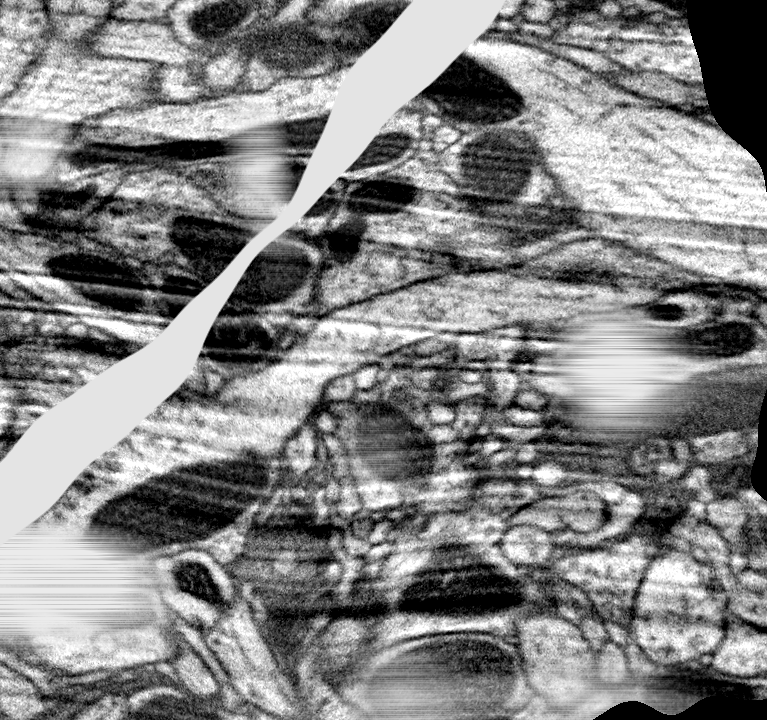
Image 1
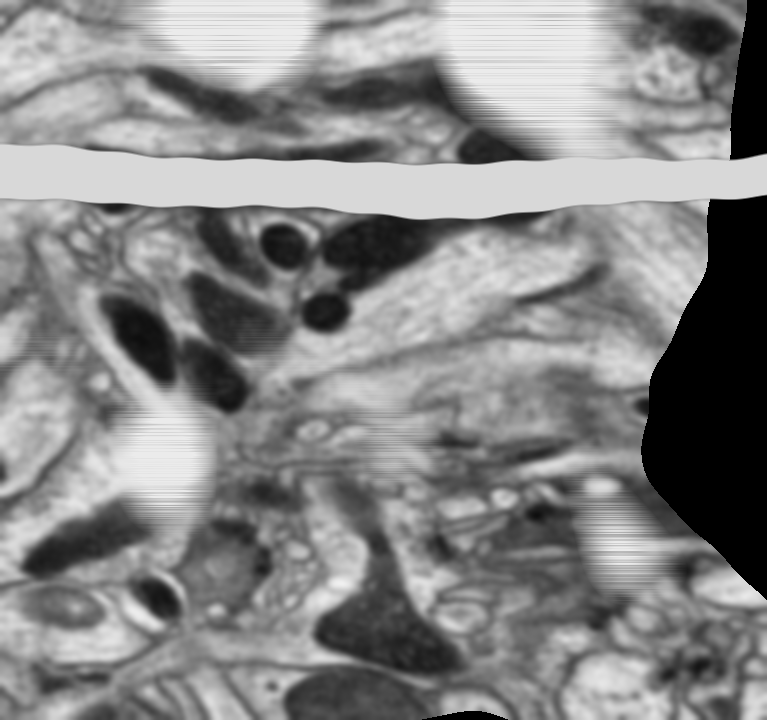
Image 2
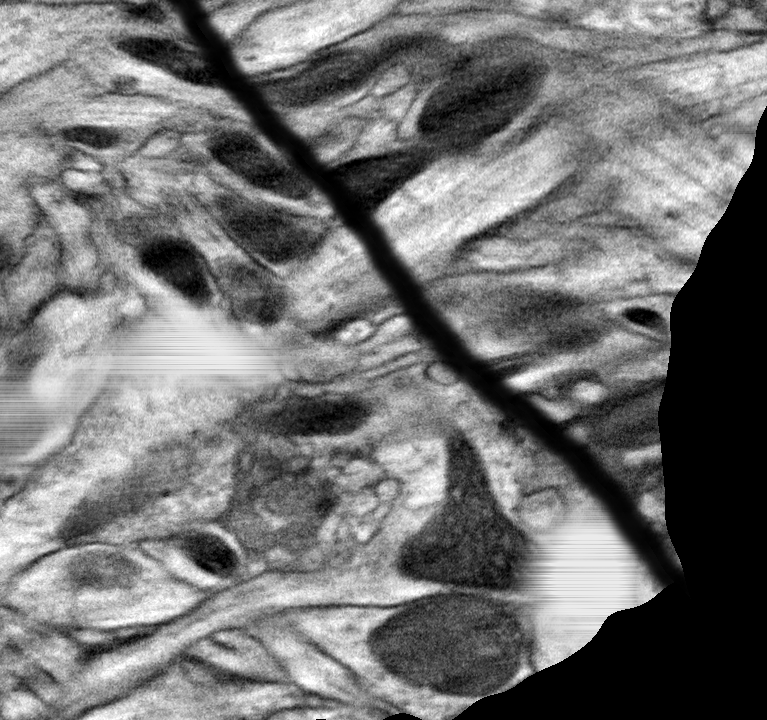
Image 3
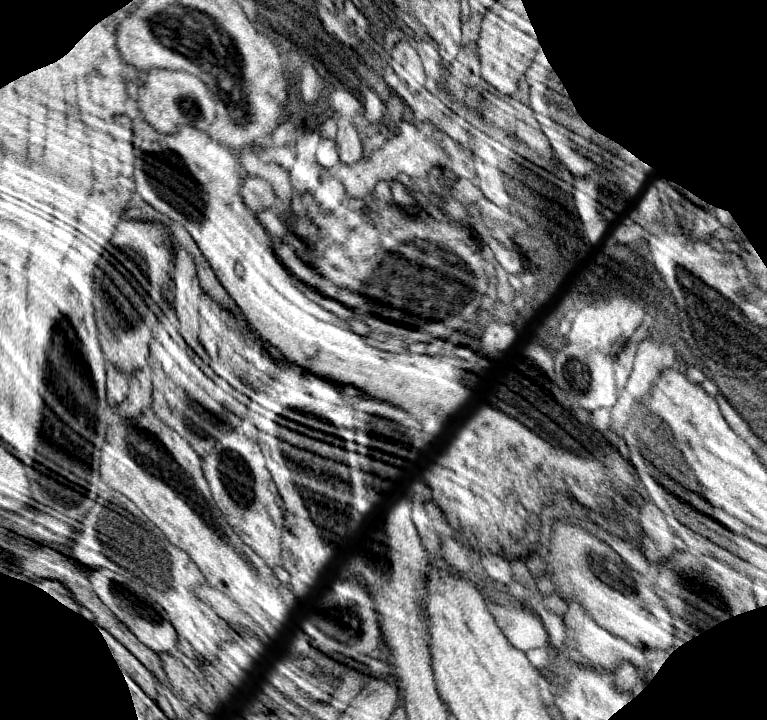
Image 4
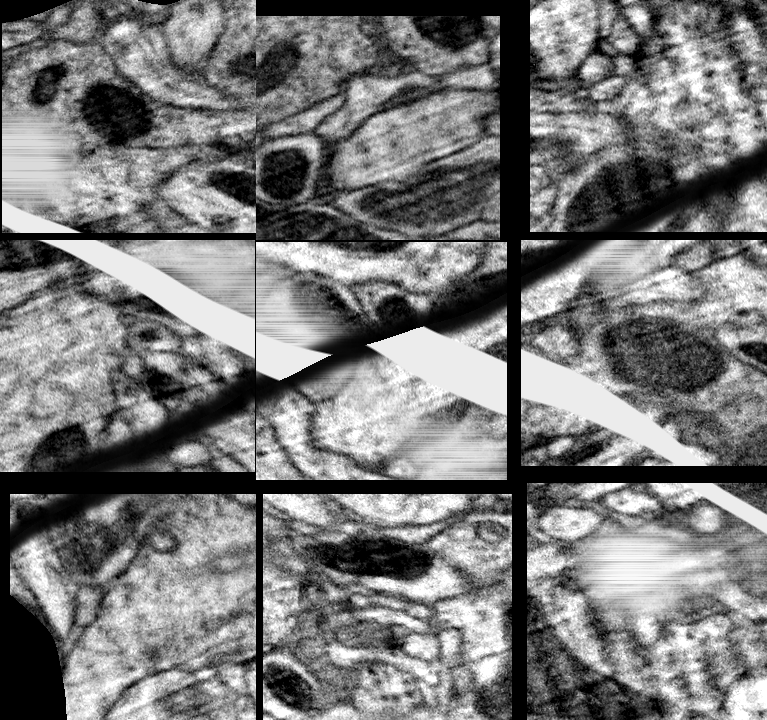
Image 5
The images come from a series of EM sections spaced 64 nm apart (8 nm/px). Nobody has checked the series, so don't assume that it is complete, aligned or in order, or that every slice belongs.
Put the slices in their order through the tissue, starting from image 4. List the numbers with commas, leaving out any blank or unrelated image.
4, 1, 2, 3, 5

